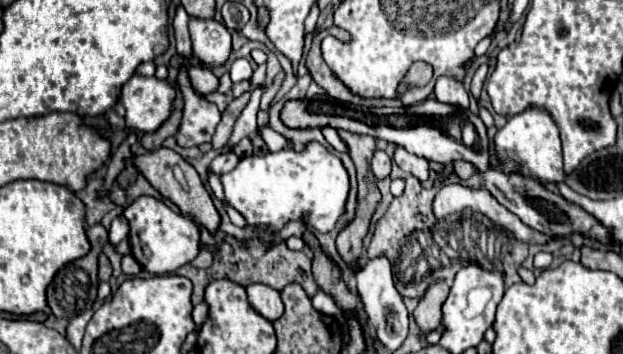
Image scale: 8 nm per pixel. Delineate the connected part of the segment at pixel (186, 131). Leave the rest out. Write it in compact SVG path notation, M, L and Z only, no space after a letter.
M180 66L178 78L176 78L178 90L184 98L184 110L182 110L182 122L176 132L176 142L182 148L200 146L204 142L212 142L214 130L222 120L220 110L210 104L204 96L196 94L188 80L188 68Z

